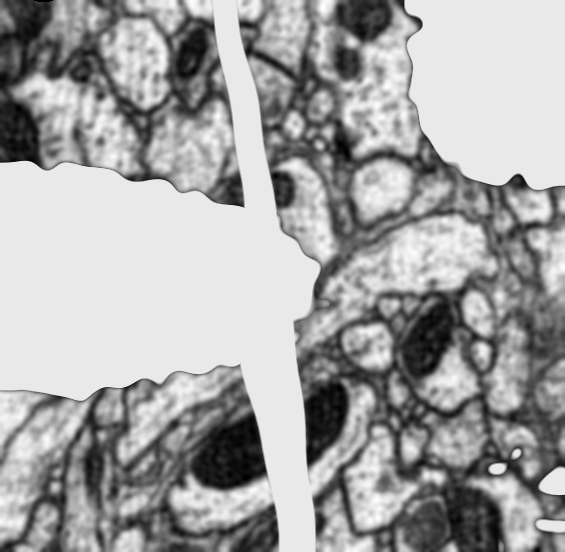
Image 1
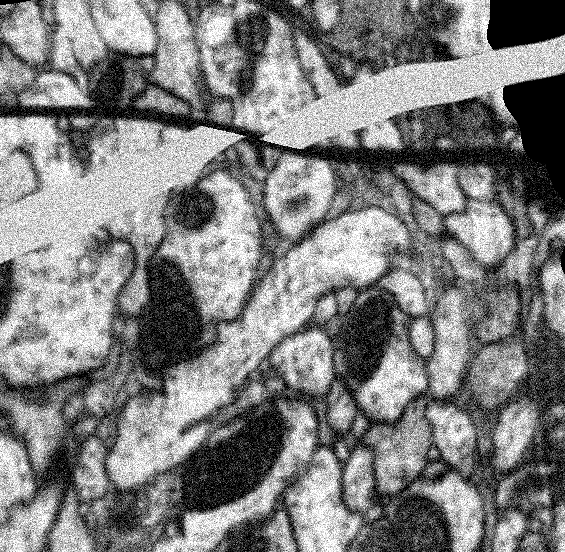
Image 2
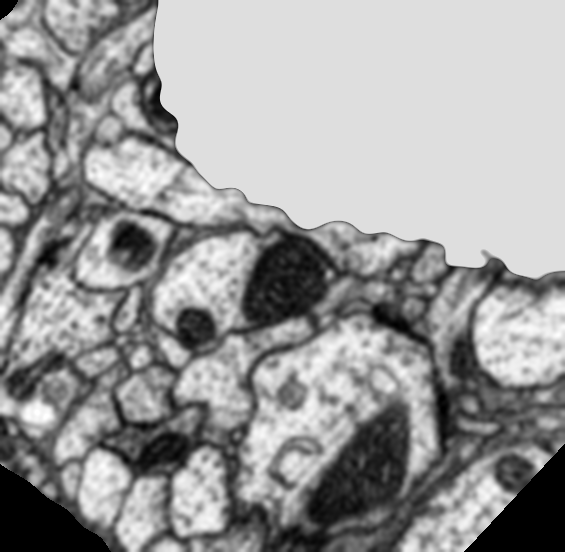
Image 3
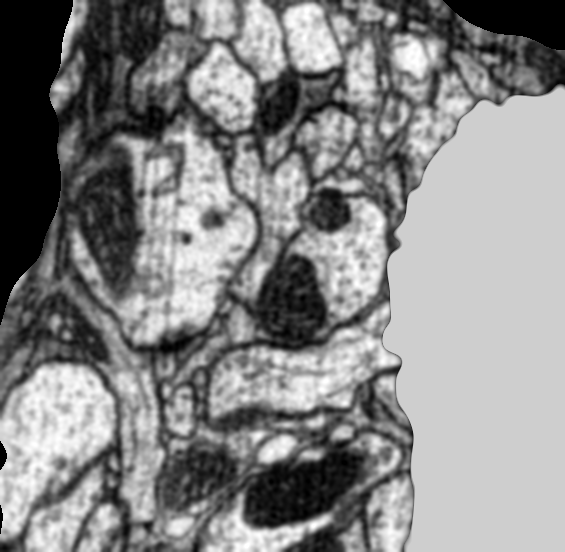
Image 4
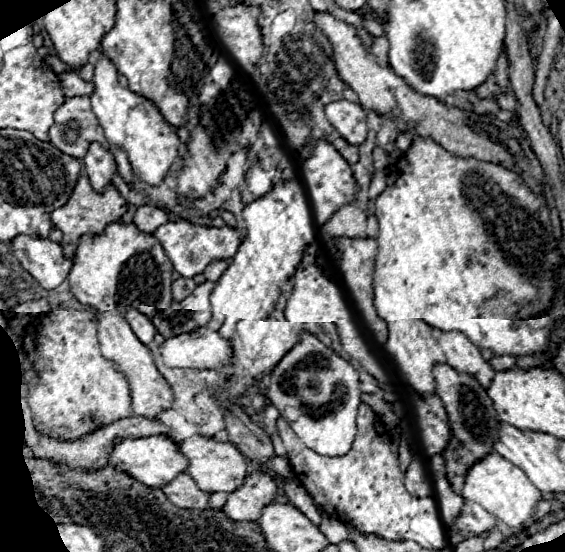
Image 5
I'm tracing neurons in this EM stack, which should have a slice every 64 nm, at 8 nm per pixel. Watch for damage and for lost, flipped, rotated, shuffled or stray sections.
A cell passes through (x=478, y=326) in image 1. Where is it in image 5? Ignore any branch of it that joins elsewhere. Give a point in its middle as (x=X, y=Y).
(x=201, y=348)

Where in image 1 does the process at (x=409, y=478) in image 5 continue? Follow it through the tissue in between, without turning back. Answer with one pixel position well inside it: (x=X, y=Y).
(x=320, y=104)

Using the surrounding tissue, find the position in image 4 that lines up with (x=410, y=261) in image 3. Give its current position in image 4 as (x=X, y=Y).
(x=199, y=396)

